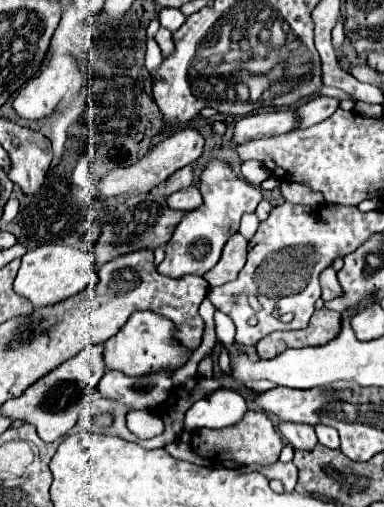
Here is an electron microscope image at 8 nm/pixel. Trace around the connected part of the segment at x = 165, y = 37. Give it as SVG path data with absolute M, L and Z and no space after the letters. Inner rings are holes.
M160 27L158 35L156 35L156 43L158 43L158 47L160 47L160 51L162 51L162 57L164 57L164 59L172 55L172 51L174 51L174 43L172 43L172 33L170 33L168 29Z

